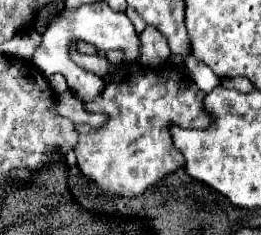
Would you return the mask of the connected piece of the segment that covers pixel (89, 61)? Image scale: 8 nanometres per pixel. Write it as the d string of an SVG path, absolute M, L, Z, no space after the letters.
M72 44L72 48L70 48L70 56L72 56L72 60L74 60L80 68L84 68L86 72L92 72L92 74L96 74L96 76L100 76L100 78L108 72L110 62L108 62L108 58L106 58L104 54L100 54L100 52L90 54L90 56L86 56L86 54L78 54L78 52L76 52L76 44Z

